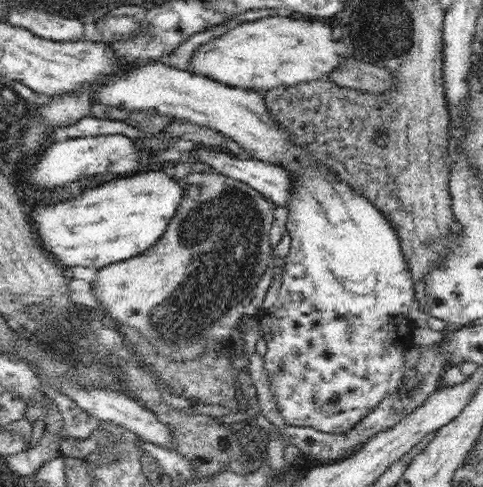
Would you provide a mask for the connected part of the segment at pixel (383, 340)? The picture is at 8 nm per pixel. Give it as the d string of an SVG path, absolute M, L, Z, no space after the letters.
M159 61L157 64L148 64L147 67L141 68L140 71L132 72L131 75L125 75L124 78L115 80L111 86L105 87L98 102L109 105L119 114L126 114L135 110L155 109L161 114L172 114L175 119L186 118L195 124L208 126L218 130L225 138L237 142L244 154L247 154L250 159L276 164L275 166L281 168L289 176L289 192L286 193L284 206L289 209L286 230L289 231L291 236L290 251L284 261L281 262L284 264L285 269L282 276L282 287L278 294L278 303L269 309L269 318L263 318L260 327L262 336L268 344L268 351L264 356L265 366L267 372L269 372L273 388L277 392L277 400L288 426L312 426L321 432L344 434L351 426L355 426L357 422L366 417L381 402L385 394L403 388L401 381L404 374L403 352L407 345L411 343L412 333L415 329L412 324L408 323L406 311L409 310L409 304L416 300L417 295L397 235L395 235L389 220L373 204L373 201L369 200L349 182L343 181L337 175L337 171L329 169L327 164L320 162L306 148L297 144L297 141L292 137L292 133L283 124L279 124L276 117L272 115L272 110L269 109L269 102L265 99L264 92L229 86L213 80L209 76L195 75L191 71L177 70L170 67L166 61Z

